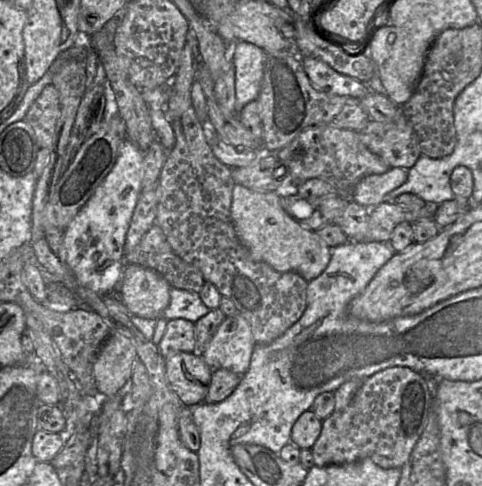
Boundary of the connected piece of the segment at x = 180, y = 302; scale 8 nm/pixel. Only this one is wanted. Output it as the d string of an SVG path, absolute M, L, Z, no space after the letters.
M171 288L170 303L157 320L151 342L159 345L166 331L168 320L185 319L196 323L211 310L202 302L199 293Z

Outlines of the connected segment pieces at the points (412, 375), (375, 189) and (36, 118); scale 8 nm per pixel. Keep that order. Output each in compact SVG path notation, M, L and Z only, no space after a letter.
M395 366L379 371L367 378L350 404L341 411L334 411L322 420L321 433L311 448L314 465L340 465L369 458L384 469L402 468L408 461L427 422L432 407L431 378L409 367Z
M390 168L383 174L366 176L355 186L350 200L371 209L386 201L386 196L405 183L407 177L408 170L403 168Z
M49 84L44 87L24 118L24 121L33 129L36 137L37 157L32 172L37 179L48 162L59 115L59 92L53 84Z

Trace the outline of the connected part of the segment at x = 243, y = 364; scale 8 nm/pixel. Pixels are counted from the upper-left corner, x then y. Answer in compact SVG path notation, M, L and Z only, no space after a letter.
M236 313L224 319L207 346L198 353L213 370L227 369L242 376L249 368L255 346L249 323Z

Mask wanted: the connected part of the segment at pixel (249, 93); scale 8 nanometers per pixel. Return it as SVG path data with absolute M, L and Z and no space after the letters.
M245 41L231 45L231 61L235 68L235 111L237 114L249 102L256 100L263 80L267 53Z

